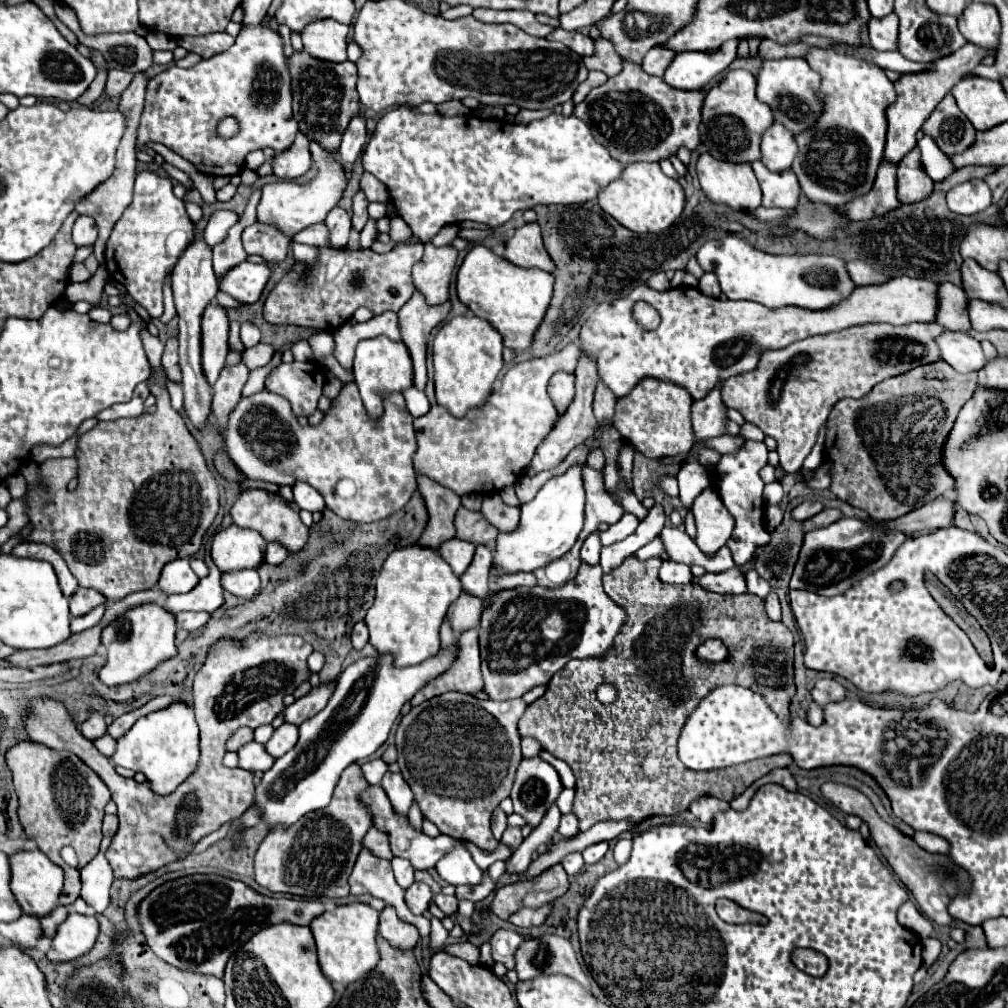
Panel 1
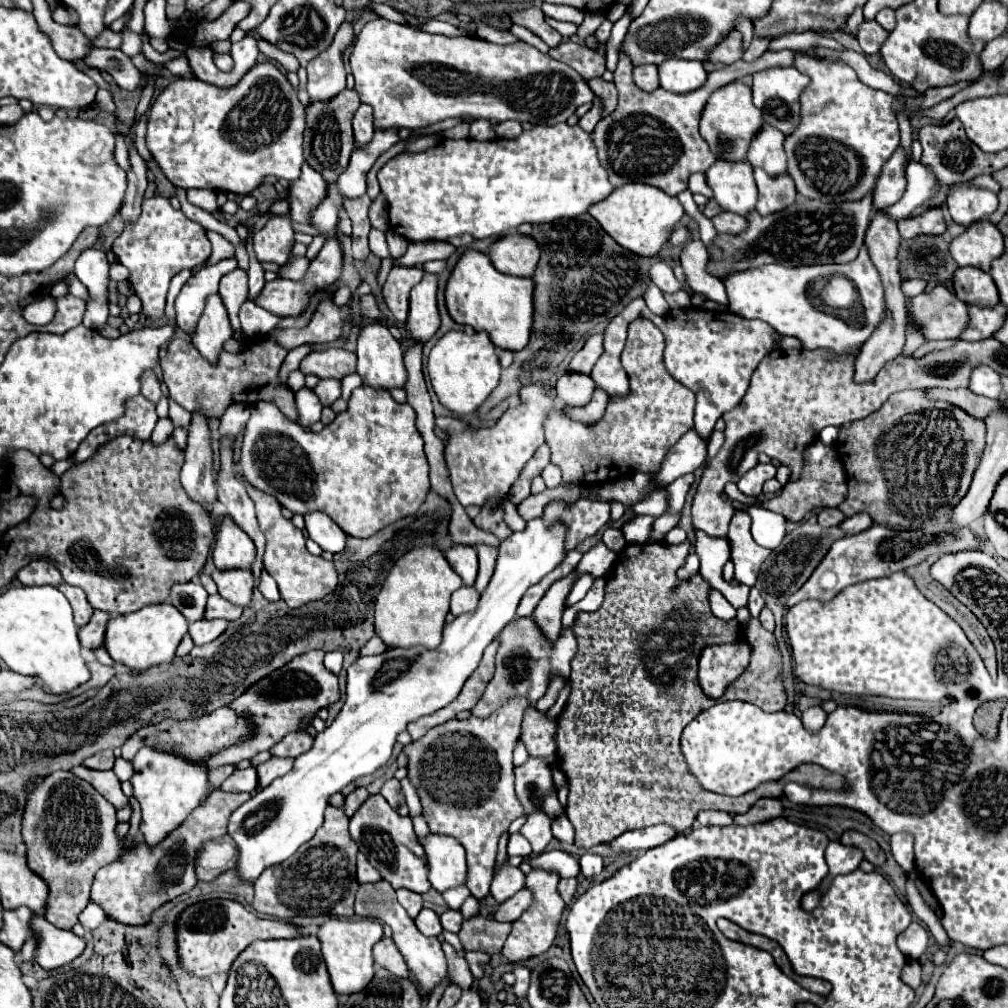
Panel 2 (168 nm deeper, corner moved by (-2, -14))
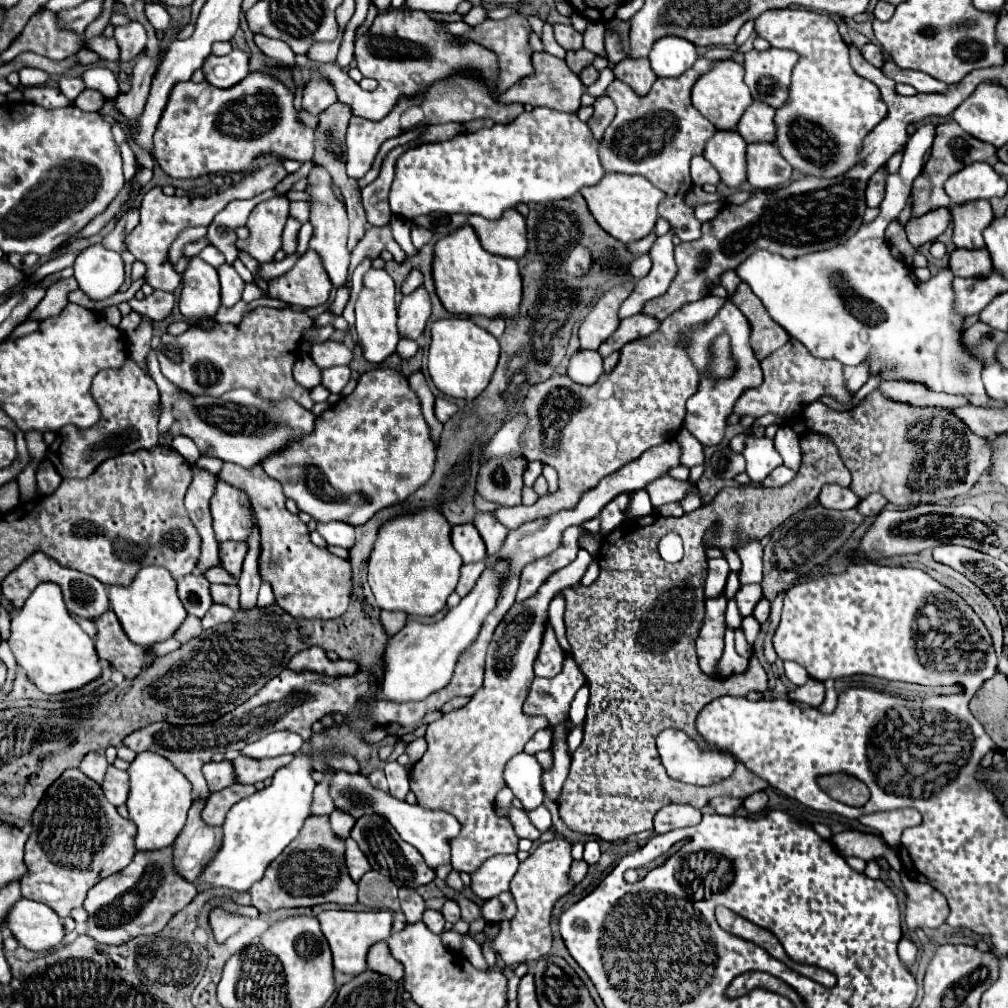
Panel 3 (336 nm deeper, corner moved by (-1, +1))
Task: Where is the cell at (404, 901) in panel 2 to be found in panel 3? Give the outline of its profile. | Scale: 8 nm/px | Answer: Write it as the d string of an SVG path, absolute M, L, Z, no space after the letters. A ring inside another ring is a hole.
M401 888L399 890L399 902L401 902L401 912L407 918L407 924L421 922L423 912L425 912L425 900L417 894L417 890Z

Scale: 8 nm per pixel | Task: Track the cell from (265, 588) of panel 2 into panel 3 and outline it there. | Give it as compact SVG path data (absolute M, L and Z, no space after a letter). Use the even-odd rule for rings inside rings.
M261 584L261 588L259 588L259 608L267 608L267 606L271 606L275 602L275 598L273 598L273 592L271 592L271 586L269 584Z

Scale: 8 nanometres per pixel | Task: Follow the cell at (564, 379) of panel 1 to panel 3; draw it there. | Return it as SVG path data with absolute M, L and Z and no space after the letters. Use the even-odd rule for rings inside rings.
M579 350L571 356L567 374L579 384L595 384L603 374L603 358L595 350Z

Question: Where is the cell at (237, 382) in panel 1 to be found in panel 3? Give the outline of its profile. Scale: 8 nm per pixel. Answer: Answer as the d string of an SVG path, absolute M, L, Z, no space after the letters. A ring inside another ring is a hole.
M257 526L253 528L247 544L249 544L249 552L245 556L243 570L241 570L241 576L239 576L241 610L251 610L251 608L257 606L257 590L261 586L259 568L257 568L257 560L259 560L259 530L257 530Z

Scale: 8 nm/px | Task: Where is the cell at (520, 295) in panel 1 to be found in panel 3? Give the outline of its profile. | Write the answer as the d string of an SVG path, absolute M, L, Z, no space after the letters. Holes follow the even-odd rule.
M469 224L435 242L433 282L441 304L451 314L481 314L487 318L495 318L499 314L513 316L519 310L521 276L517 262L513 258L501 258L483 250L475 230Z

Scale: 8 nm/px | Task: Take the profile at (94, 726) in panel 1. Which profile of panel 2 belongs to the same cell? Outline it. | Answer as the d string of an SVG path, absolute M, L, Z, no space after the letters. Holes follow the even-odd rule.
M104 749L104 751L88 757L84 761L84 765L90 769L110 769L114 765L114 753L112 753L112 749Z

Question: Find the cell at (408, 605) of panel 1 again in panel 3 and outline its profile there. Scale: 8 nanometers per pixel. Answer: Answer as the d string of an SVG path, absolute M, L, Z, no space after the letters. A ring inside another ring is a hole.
M419 510L387 520L369 554L369 586L381 610L401 610L409 616L437 614L459 582L461 556L451 544L451 524L437 510Z

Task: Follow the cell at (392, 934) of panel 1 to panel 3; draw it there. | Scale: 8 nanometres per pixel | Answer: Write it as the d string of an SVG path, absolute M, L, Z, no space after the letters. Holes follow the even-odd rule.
M385 942L375 944L369 950L367 970L383 974L383 976L387 976L389 980L395 980L395 982L401 982L401 978L403 978L403 968L399 968L399 962L395 958L391 958L391 952L389 952Z

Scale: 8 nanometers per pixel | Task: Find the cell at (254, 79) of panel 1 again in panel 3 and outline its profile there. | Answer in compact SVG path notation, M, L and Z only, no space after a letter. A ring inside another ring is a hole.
M255 72L233 88L221 90L207 82L183 82L171 92L171 100L163 110L155 132L155 160L171 178L197 178L211 172L243 172L249 170L257 156L273 154L289 160L309 162L313 158L313 130L295 118L293 94L271 74Z

